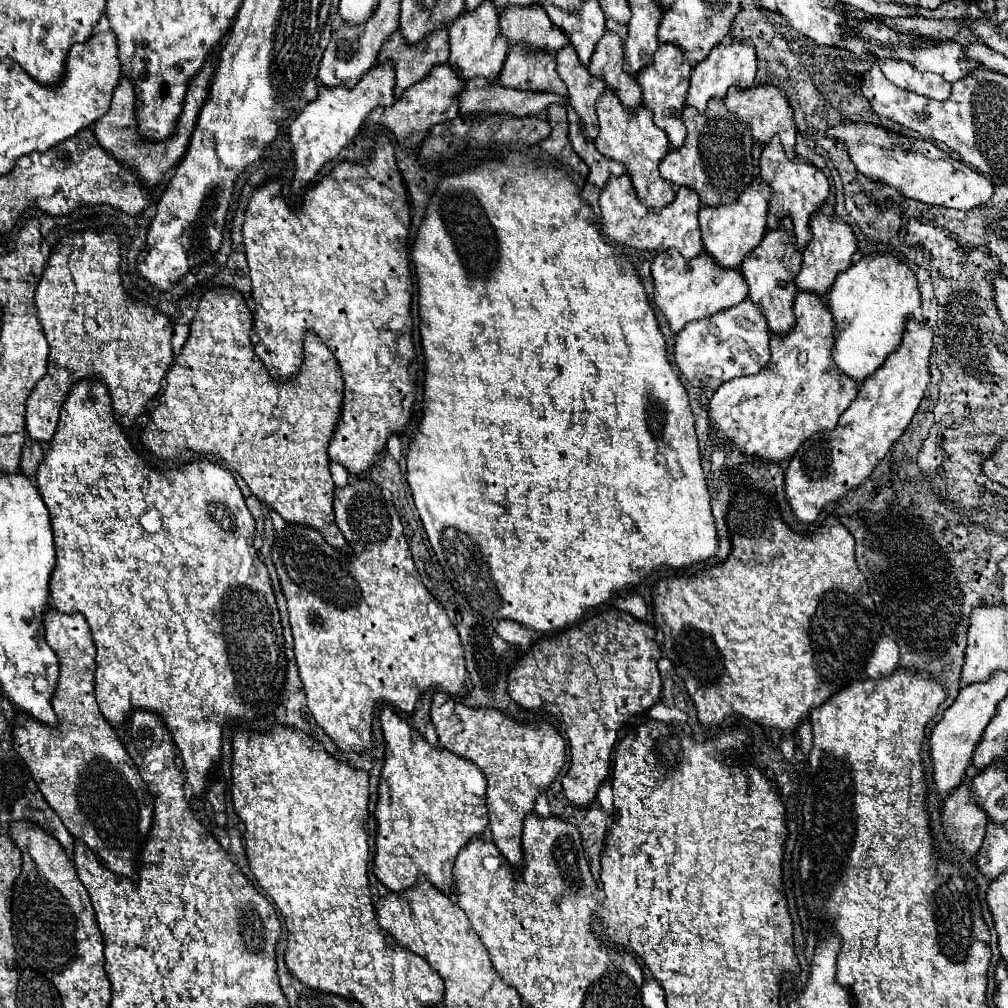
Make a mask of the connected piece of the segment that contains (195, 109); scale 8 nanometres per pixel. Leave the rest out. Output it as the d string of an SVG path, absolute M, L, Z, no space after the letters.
M209 57L203 65L203 71L191 79L189 83L189 91L187 91L187 97L185 97L185 105L183 105L183 113L179 117L179 125L177 125L177 133L167 139L167 141L147 141L143 137L139 137L137 133L137 123L135 123L135 93L133 93L133 85L127 81L127 79L121 79L121 83L117 85L115 93L113 93L113 101L111 101L111 109L107 111L107 115L103 115L99 121L95 121L95 127L93 127L93 135L97 139L97 143L101 143L101 147L105 151L109 151L119 163L127 165L129 169L133 169L139 177L141 177L141 183L143 187L151 189L157 185L157 181L163 181L165 173L169 173L169 169L173 169L179 159L183 157L187 145L189 145L189 137L193 133L193 127L195 127L195 121L197 121L197 115L199 115L199 109L201 105L205 103L207 99L207 91L209 91L209 83L211 83L211 75L215 71L215 65L213 65L213 57Z

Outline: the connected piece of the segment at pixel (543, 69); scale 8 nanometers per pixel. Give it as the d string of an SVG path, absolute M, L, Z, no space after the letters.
M509 47L499 83L503 83L503 87L515 87L519 91L555 91L567 99L567 87L561 83L555 71L553 53L529 55L523 51L523 47Z

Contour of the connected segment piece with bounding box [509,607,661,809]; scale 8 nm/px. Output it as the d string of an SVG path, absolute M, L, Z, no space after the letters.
M609 607L587 615L555 637L539 639L523 659L513 663L509 673L513 701L535 713L545 711L567 727L573 765L563 777L563 791L581 809L595 803L597 791L609 775L609 753L627 715L643 715L661 701L657 671L661 649L653 637L655 629L649 623Z

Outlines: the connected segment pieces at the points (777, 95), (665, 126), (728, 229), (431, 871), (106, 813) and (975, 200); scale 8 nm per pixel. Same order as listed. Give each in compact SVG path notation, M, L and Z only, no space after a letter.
M759 85L759 87L751 87L751 89L729 89L727 97L725 97L725 107L739 119L743 121L751 135L753 141L759 145L767 145L771 137L779 137L781 145L785 149L787 157L795 157L795 123L793 123L793 113L791 107L787 103L787 97L781 89L773 87L773 85Z
M667 43L667 45L661 45L657 49L657 53L653 55L653 65L645 67L635 77L643 91L643 105L653 111L653 123L667 133L671 149L679 149L685 141L683 107L685 107L685 95L687 95L687 87L689 87L689 75L691 75L691 65L683 57L683 51L679 51L679 47Z
M755 179L755 183L749 185L733 205L703 207L699 211L699 227L701 227L701 239L705 245L705 251L719 267L739 269L743 259L747 259L751 251L761 243L767 227L769 197L771 197L771 191L765 187L765 183Z
M391 707L381 711L385 735L385 767L379 783L377 803L377 855L375 877L391 891L401 895L419 877L425 877L437 891L453 897L453 861L467 843L483 837L489 825L485 805L483 771L447 749L433 749L423 735L411 729Z
M49 609L45 613L45 639L49 647L59 657L61 677L59 685L55 689L55 695L51 699L53 709L59 717L59 727L43 725L27 715L15 715L15 751L23 757L27 767L31 769L31 775L43 793L45 801L51 805L51 809L61 817L63 825L69 829L69 833L89 845L89 849L97 855L99 863L103 867L111 869L117 875L133 879L137 875L139 863L137 855L143 849L149 831L153 827L153 797L145 785L145 781L139 777L139 771L125 751L123 743L119 741L115 729L107 723L107 719L101 715L99 705L95 701L95 643L89 631L89 625L81 613L65 615L57 609Z
M843 121L827 129L827 137L839 139L847 151L857 171L871 181L889 183L895 191L927 205L941 205L951 209L973 209L985 205L993 197L993 183L965 165L953 159L947 151L925 139L913 139L901 133L871 125Z

